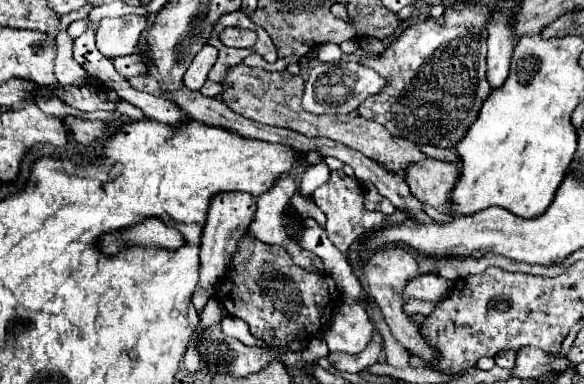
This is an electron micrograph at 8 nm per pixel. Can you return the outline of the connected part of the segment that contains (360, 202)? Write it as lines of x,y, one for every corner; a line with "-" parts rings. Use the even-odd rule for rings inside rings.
343,170
331,172
329,180
313,192
313,200
323,210
323,214
327,216
327,222
325,222
327,236
331,238
331,242
341,252
347,252
349,246
363,232
367,232
367,226
373,228
373,226
379,226
379,224
383,224
387,220
387,214
383,214
383,212
371,212
371,210
365,208
365,188
361,186
361,182
357,178
347,176

